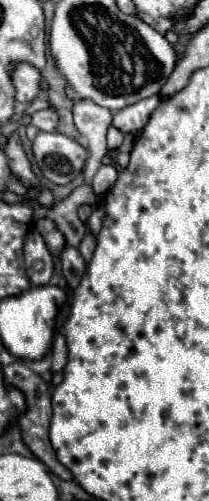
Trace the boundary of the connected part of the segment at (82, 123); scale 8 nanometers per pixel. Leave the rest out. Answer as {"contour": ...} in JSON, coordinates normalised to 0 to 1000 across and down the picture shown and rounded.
{"contour":[[[378,198],[349,214],[349,234],[359,234],[359,253],[378,265],[416,277],[416,333],[407,333],[407,365],[435,365],[435,353],[455,341],[483,333],[483,317],[512,305],[512,257],[531,253],[541,230],[522,218],[474,214],[435,198]]]}

